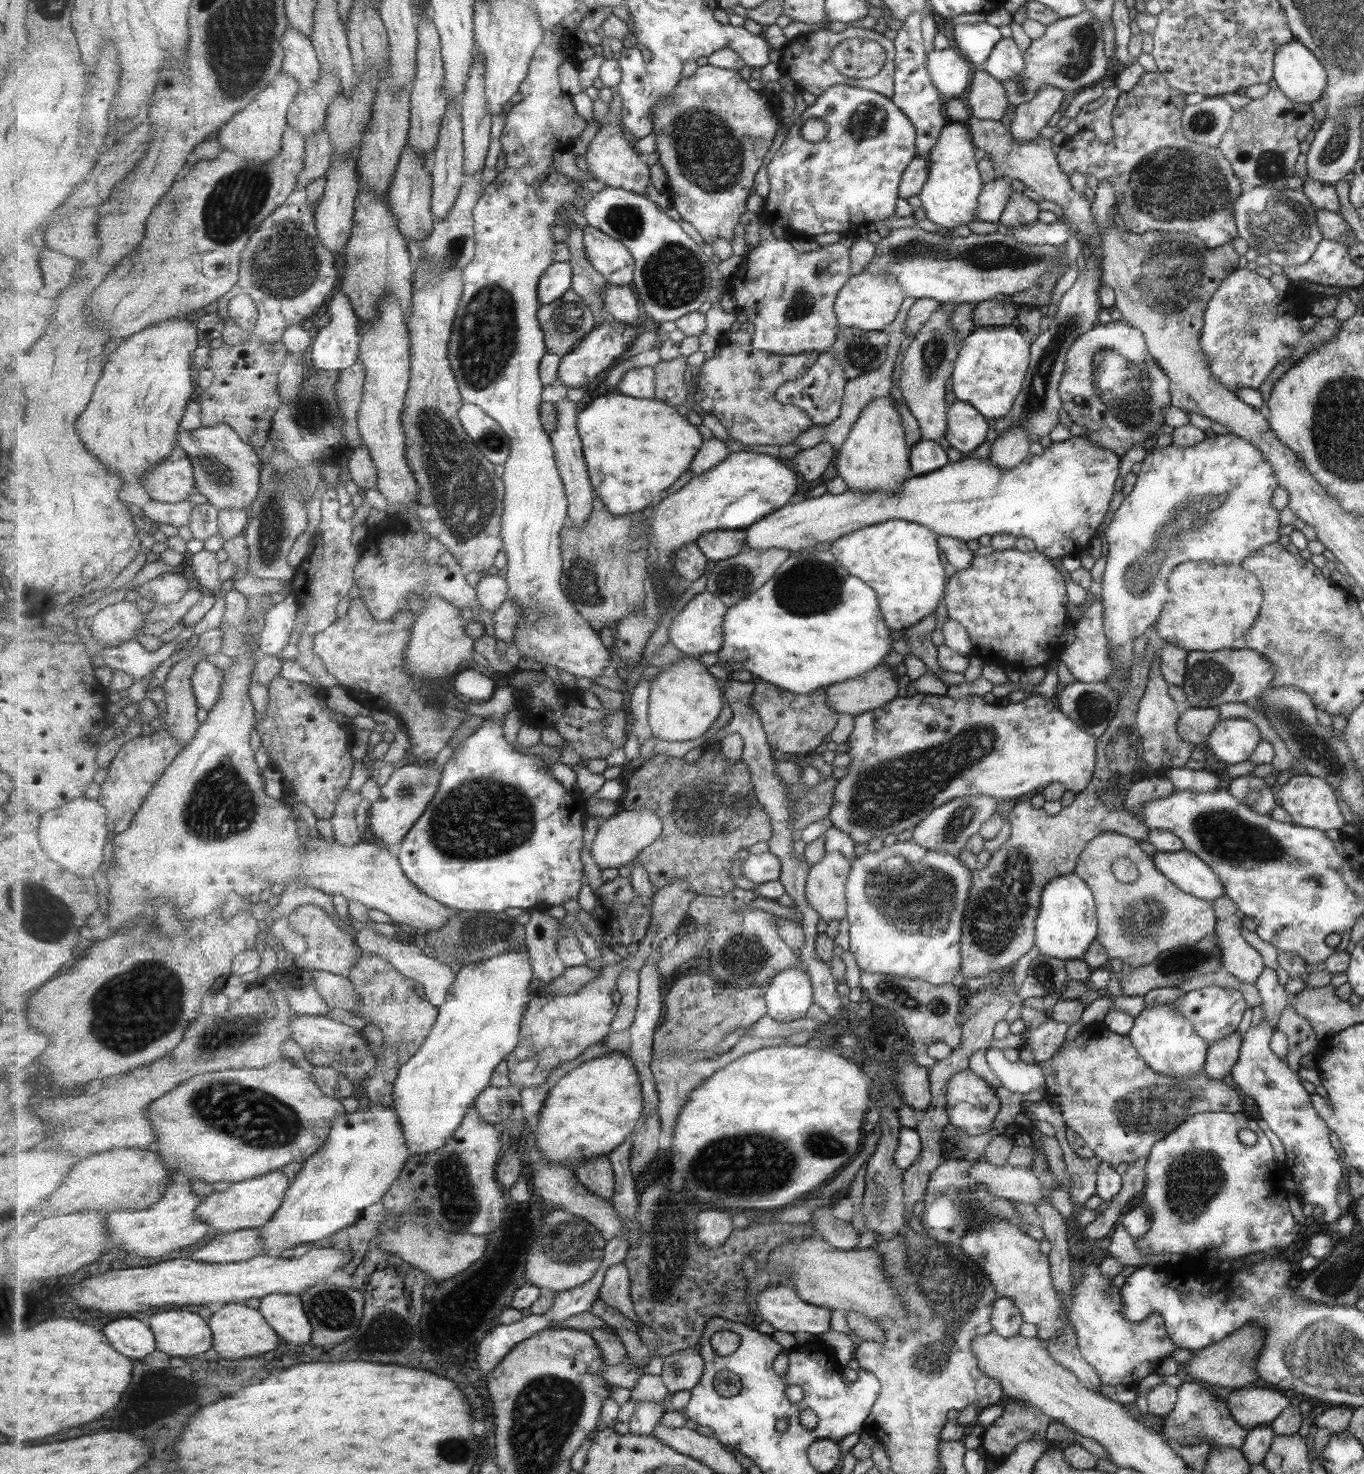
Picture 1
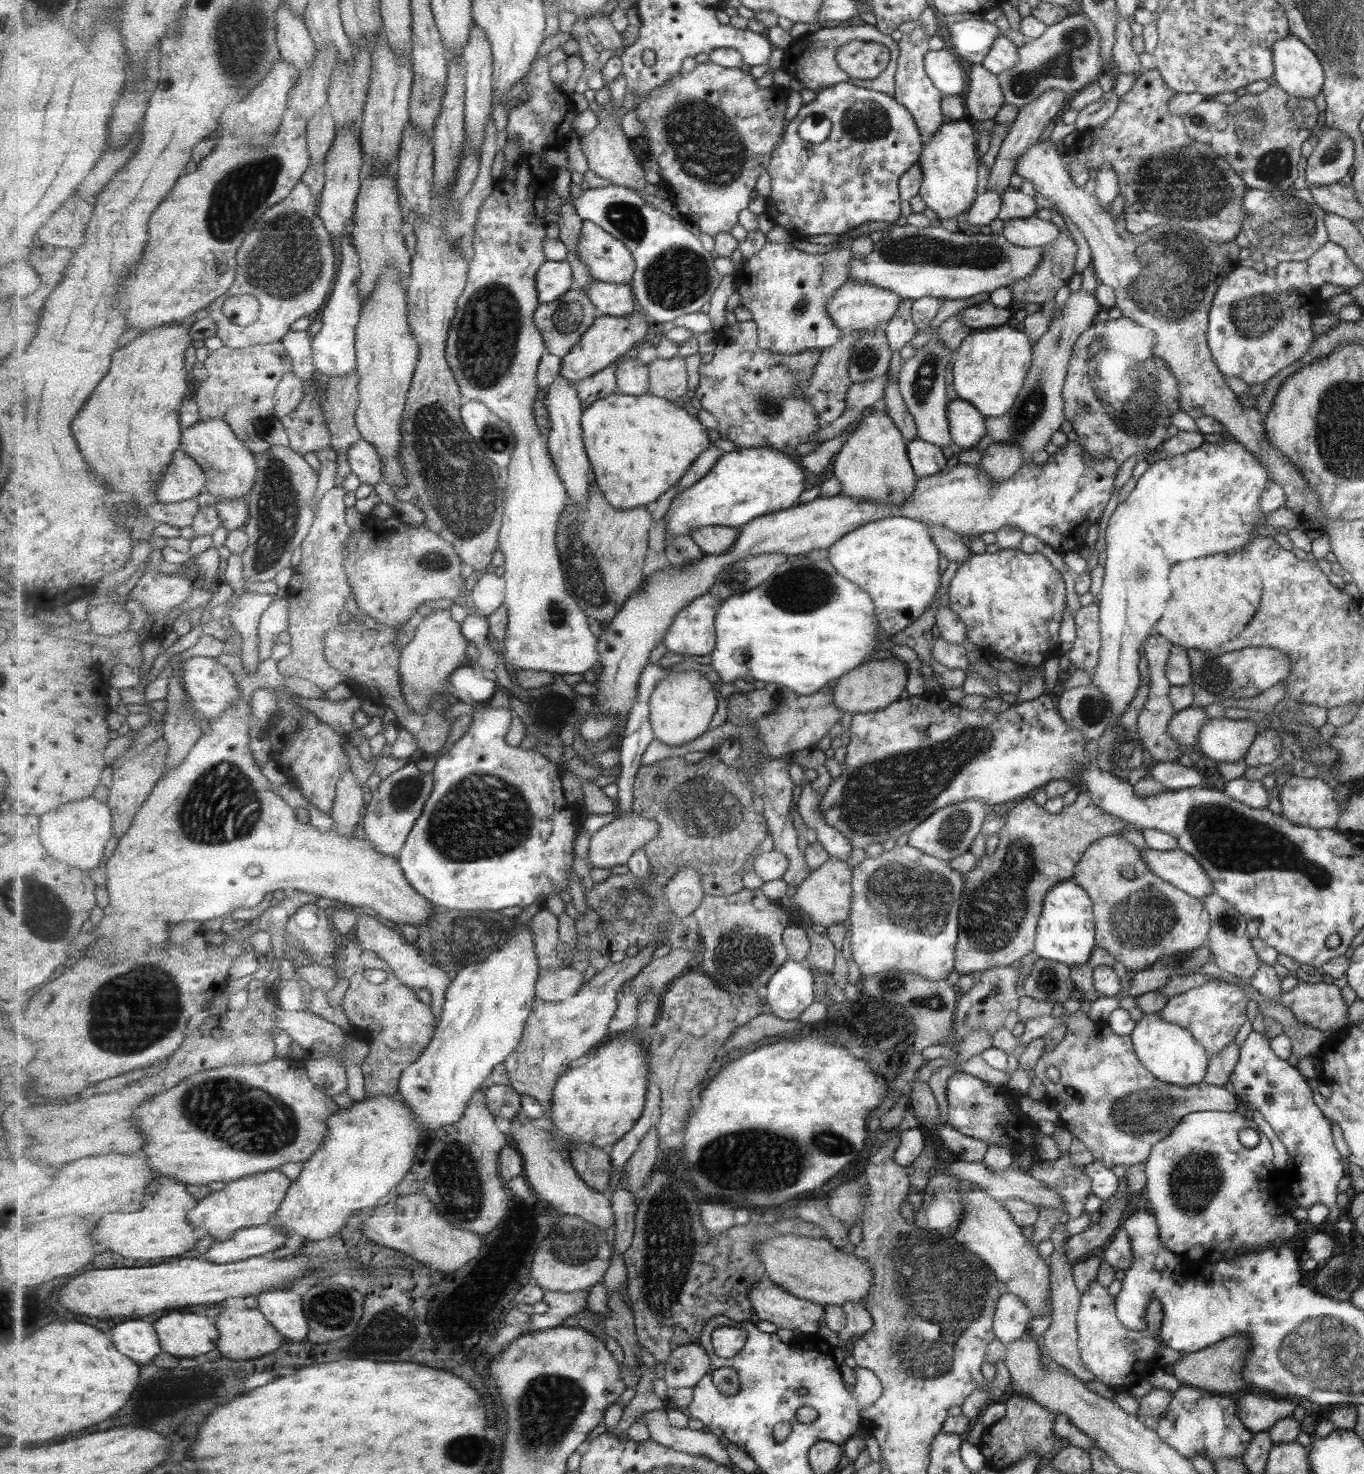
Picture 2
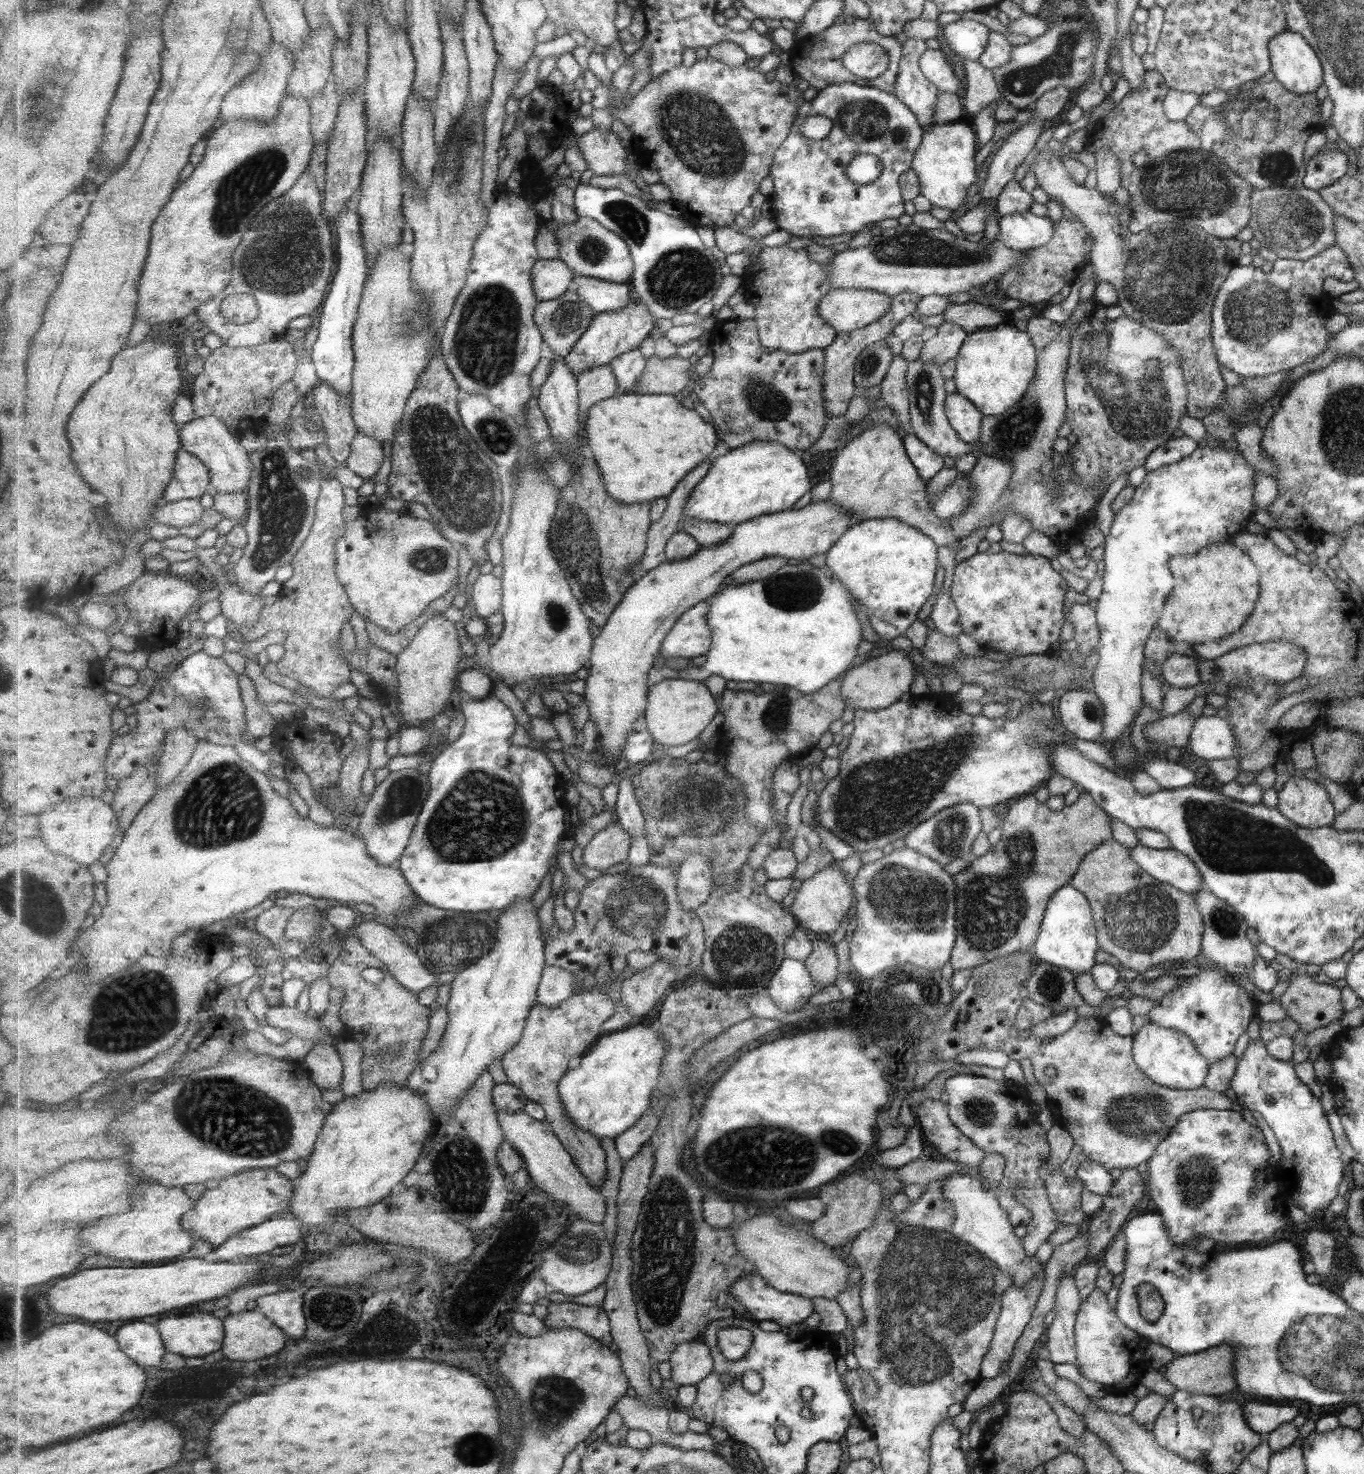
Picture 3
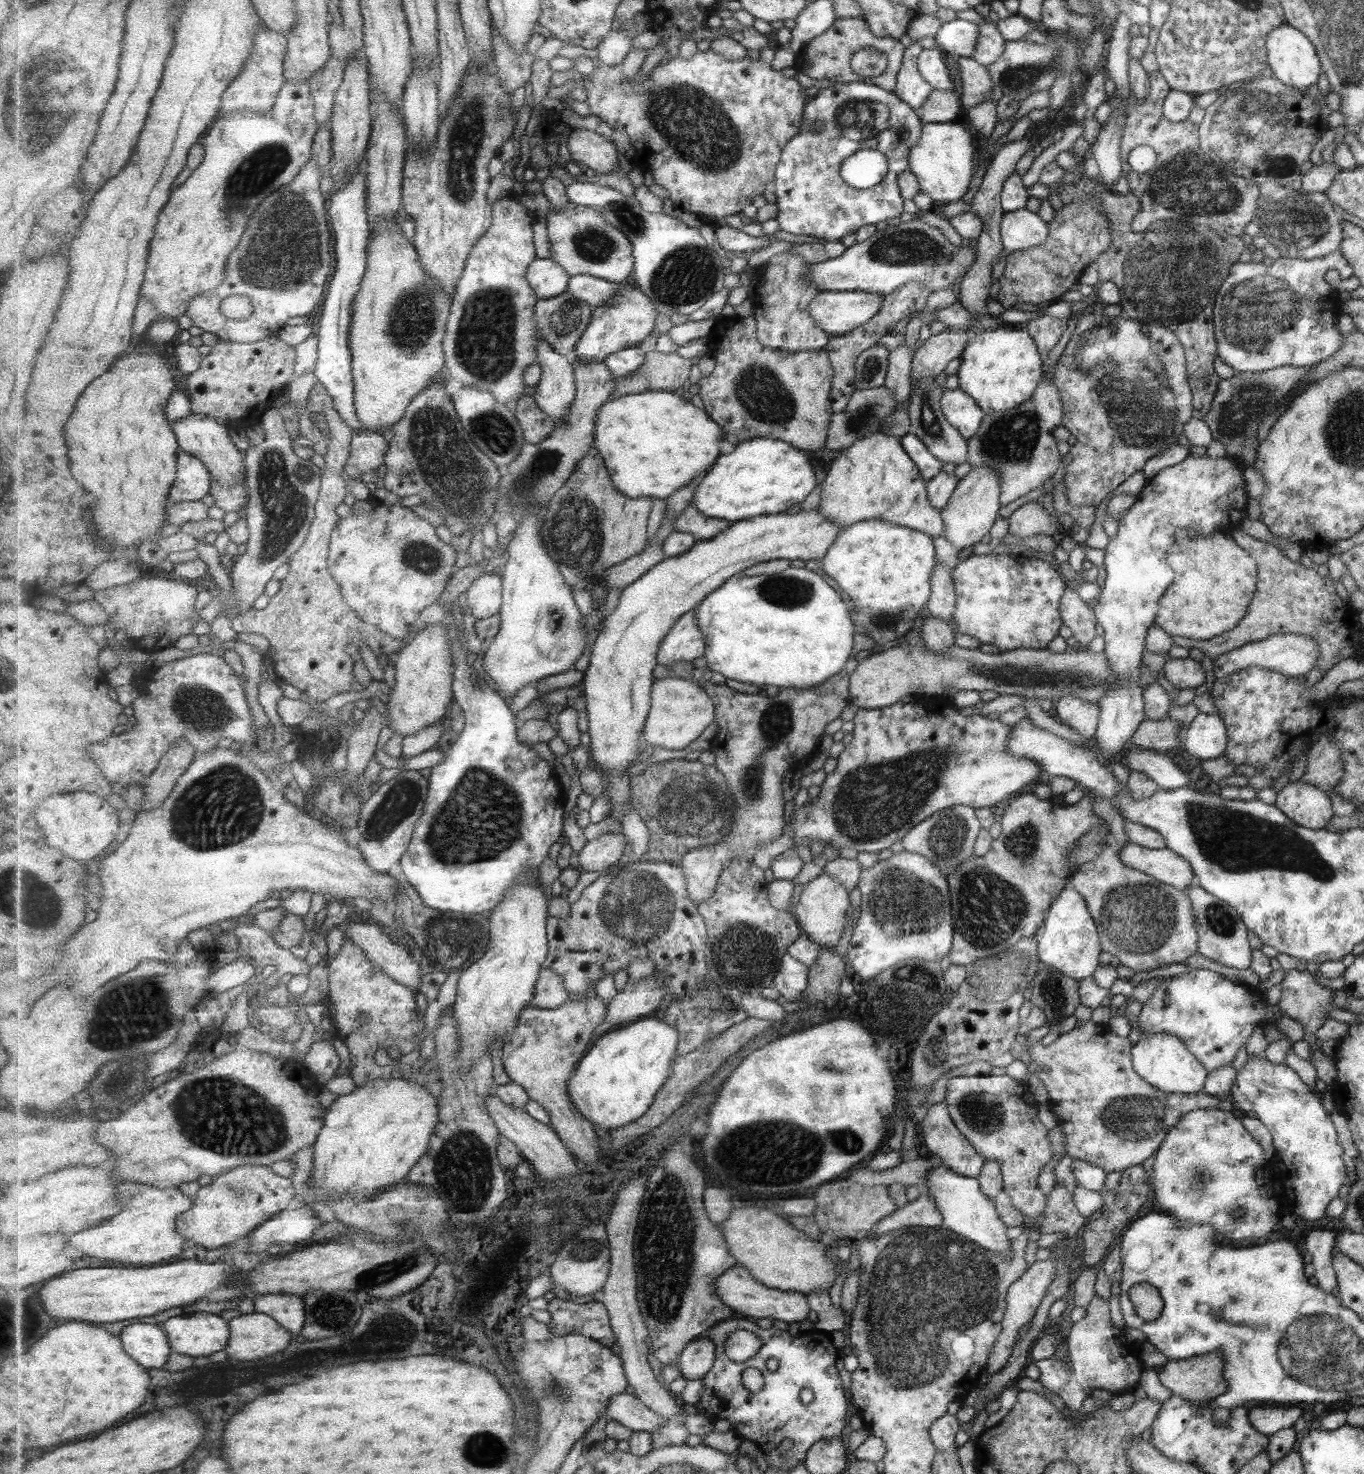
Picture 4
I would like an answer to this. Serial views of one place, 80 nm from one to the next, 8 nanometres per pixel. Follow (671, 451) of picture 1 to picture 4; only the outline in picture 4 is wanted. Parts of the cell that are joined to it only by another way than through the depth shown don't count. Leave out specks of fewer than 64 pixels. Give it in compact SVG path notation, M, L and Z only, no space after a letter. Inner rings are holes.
M647 391L607 401L600 410L595 447L605 456L617 490L631 498L651 497L666 500L694 480L713 470L721 454L725 430L705 409L684 400L680 392Z

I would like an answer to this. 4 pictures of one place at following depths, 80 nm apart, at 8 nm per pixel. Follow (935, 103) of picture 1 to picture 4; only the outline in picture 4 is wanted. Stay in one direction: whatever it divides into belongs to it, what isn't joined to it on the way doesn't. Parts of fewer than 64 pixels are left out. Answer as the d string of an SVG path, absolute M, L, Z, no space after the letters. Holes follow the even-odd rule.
M916 41L904 48L903 64L896 74L896 88L893 93L904 100L915 111L916 108L929 96L929 86L917 70L916 60L921 52Z

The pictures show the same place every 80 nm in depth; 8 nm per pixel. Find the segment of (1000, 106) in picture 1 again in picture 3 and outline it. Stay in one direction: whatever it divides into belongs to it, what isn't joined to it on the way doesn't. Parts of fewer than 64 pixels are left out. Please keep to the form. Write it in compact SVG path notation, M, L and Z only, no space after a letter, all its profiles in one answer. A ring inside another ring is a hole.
M963 59L962 64L965 94L961 101L966 118L969 118L994 101L1000 92L997 90L991 70L981 66L978 61Z

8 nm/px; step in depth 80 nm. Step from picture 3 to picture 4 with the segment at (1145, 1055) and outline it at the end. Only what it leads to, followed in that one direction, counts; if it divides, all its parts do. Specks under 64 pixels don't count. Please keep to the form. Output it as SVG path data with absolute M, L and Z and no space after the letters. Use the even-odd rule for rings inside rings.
M1161 1032L1157 1034L1142 1034L1140 1039L1131 1048L1132 1067L1145 1082L1156 1087L1157 1090L1171 1094L1191 1094L1204 1088L1207 1071L1184 1045L1183 1039L1175 1034Z

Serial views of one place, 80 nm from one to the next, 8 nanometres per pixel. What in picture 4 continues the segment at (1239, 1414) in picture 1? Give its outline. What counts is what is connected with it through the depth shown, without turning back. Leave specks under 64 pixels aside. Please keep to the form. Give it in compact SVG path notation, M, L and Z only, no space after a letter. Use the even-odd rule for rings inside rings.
M1258 1406L1248 1410L1248 1418L1257 1431L1271 1436L1281 1429L1292 1428L1301 1418L1301 1410L1291 1407Z

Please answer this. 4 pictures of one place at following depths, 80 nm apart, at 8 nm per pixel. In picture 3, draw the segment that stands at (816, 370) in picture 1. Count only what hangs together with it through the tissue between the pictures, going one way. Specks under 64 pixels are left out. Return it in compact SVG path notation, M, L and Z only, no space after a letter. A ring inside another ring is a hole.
M897 294L892 297L891 306L884 312L884 315L877 317L868 327L852 330L846 333L837 333L835 340L831 345L824 348L824 378L822 378L822 397L824 398L824 409L826 410L826 418L836 417L845 412L850 398L857 391L854 385L854 362L856 356L865 348L865 345L884 339L892 332L892 328L899 324L899 321L906 316L911 315L917 310L917 303L919 303L920 296L917 294Z

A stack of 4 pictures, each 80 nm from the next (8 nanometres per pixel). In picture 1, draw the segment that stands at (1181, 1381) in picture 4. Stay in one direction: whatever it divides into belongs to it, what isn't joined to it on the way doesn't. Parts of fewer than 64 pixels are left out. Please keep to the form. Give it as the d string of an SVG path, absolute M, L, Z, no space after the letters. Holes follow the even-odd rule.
M1250 1322L1250 1324L1245 1324L1229 1333L1223 1340L1194 1351L1191 1359L1184 1364L1183 1370L1187 1372L1187 1376L1191 1380L1210 1385L1211 1388L1217 1390L1248 1387L1256 1379L1254 1362L1260 1353L1263 1341L1262 1330L1258 1326L1254 1326L1253 1322Z

